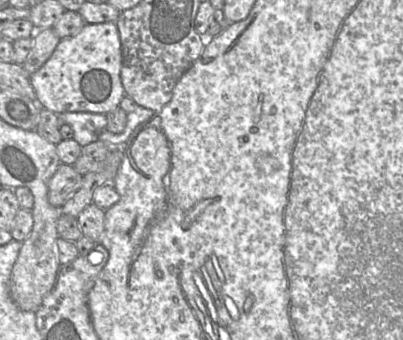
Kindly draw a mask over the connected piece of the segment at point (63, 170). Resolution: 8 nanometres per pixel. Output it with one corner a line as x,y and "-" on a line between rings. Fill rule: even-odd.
60,163
56,172
48,181
48,201
60,209
69,197
74,194
82,184
83,176
75,171
72,165

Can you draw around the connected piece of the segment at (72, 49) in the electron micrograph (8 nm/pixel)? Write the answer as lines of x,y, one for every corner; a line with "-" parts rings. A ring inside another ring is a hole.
116,22
86,23
75,35
63,38
46,63
30,75
30,83
40,104
54,112
106,114
125,96
120,72
122,48

